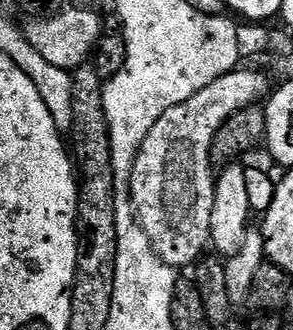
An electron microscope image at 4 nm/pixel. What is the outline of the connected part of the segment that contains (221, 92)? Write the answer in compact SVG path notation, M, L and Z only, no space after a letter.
M237 67L232 73L221 75L221 79L213 79L213 83L197 91L193 99L169 107L169 111L153 123L153 131L145 135L145 143L141 143L135 156L131 205L139 226L149 235L153 251L167 265L191 267L204 256L203 248L208 248L211 239L217 176L211 168L213 139L235 113L252 108L272 92L273 85L265 74L243 68Z

